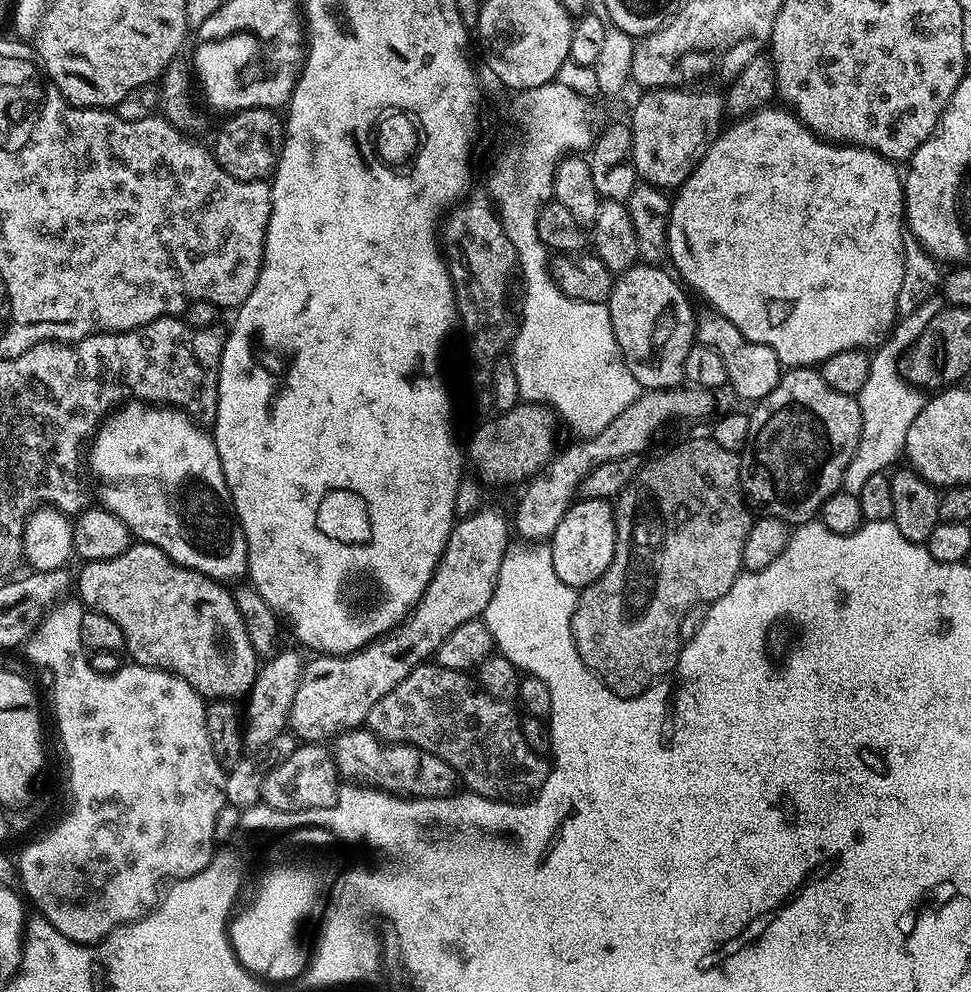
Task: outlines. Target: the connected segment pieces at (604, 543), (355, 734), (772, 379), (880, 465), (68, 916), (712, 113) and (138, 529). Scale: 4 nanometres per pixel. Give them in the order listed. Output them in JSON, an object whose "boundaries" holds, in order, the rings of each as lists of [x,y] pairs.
{"boundaries":[[[[577,499],[550,537],[554,574],[558,574],[566,586],[582,590],[602,578],[614,558],[615,545],[616,513],[613,505],[607,500]]],[[[364,726],[341,731],[331,741],[330,753],[341,781],[352,786],[379,788],[390,796],[414,800],[450,796],[458,788],[456,771],[446,766],[442,758],[422,750],[416,744],[385,742],[375,732]]],[[[707,315],[699,317],[696,326],[696,340],[718,350],[718,355],[722,357],[722,362],[726,366],[728,388],[736,391],[742,399],[752,400],[751,402],[758,402],[762,398],[766,398],[766,394],[770,394],[770,390],[774,390],[774,386],[778,386],[782,375],[782,365],[778,354],[774,354],[774,350],[770,350],[770,346],[747,340],[738,330],[738,326],[734,326],[734,322],[730,322],[725,316]]],[[[935,294],[930,297],[912,314],[901,317],[893,325],[885,340],[873,351],[870,375],[857,396],[860,417],[862,418],[859,448],[855,458],[850,462],[850,466],[844,471],[843,491],[859,493],[863,483],[871,475],[887,471],[889,469],[887,467],[892,463],[895,465],[898,462],[896,461],[898,456],[901,457],[904,452],[906,434],[909,433],[914,418],[924,408],[926,400],[925,397],[922,398],[923,393],[919,389],[908,384],[904,379],[900,359],[904,353],[907,353],[909,347],[921,337],[931,319],[936,317],[944,307],[946,307],[946,302],[941,295]]],[[[68,598],[59,603],[45,616],[35,632],[28,637],[26,649],[28,656],[36,664],[45,664],[52,671],[52,700],[56,703],[56,724],[60,727],[60,740],[64,743],[64,752],[68,755],[68,784],[72,787],[72,809],[45,834],[41,840],[32,840],[18,856],[19,887],[24,887],[23,895],[37,908],[39,915],[54,926],[66,938],[79,944],[95,944],[108,936],[115,928],[123,924],[130,924],[133,920],[143,920],[149,912],[159,905],[162,899],[162,888],[159,884],[163,880],[175,882],[185,880],[198,874],[212,860],[214,845],[217,843],[214,834],[214,822],[218,822],[218,810],[228,803],[224,793],[225,769],[214,758],[214,750],[210,750],[210,734],[206,730],[205,701],[180,676],[171,672],[164,672],[160,668],[143,668],[138,663],[129,663],[121,666],[116,672],[98,674],[88,661],[86,651],[80,637],[80,614],[82,605],[79,599]]],[[[665,86],[645,91],[630,119],[632,161],[637,177],[656,188],[679,188],[722,131],[720,119],[726,116],[725,97],[708,88],[684,87]]],[[[125,403],[119,409],[120,414],[113,415],[99,429],[90,446],[92,468],[101,480],[103,507],[122,518],[137,541],[158,546],[184,568],[192,568],[221,582],[247,577],[248,543],[244,531],[238,527],[215,439],[209,433],[207,436],[201,425],[178,408],[131,403]]]]}

